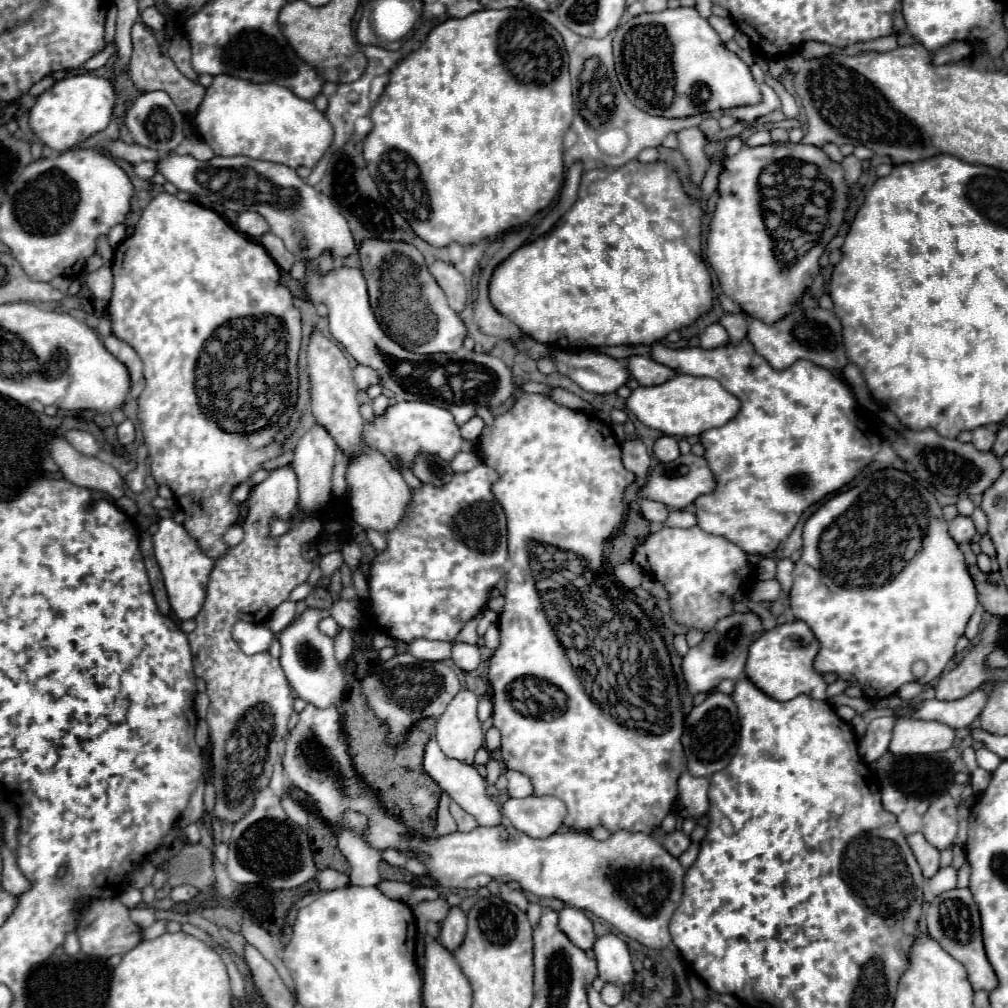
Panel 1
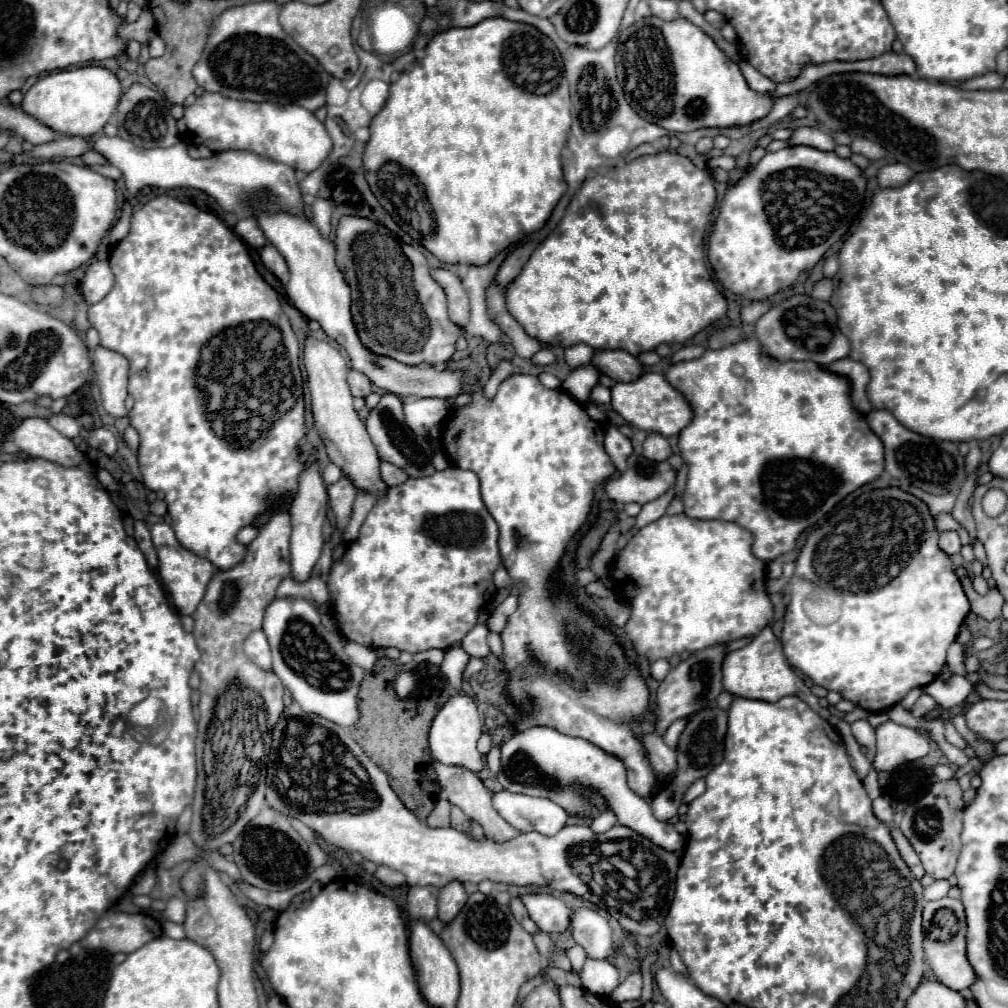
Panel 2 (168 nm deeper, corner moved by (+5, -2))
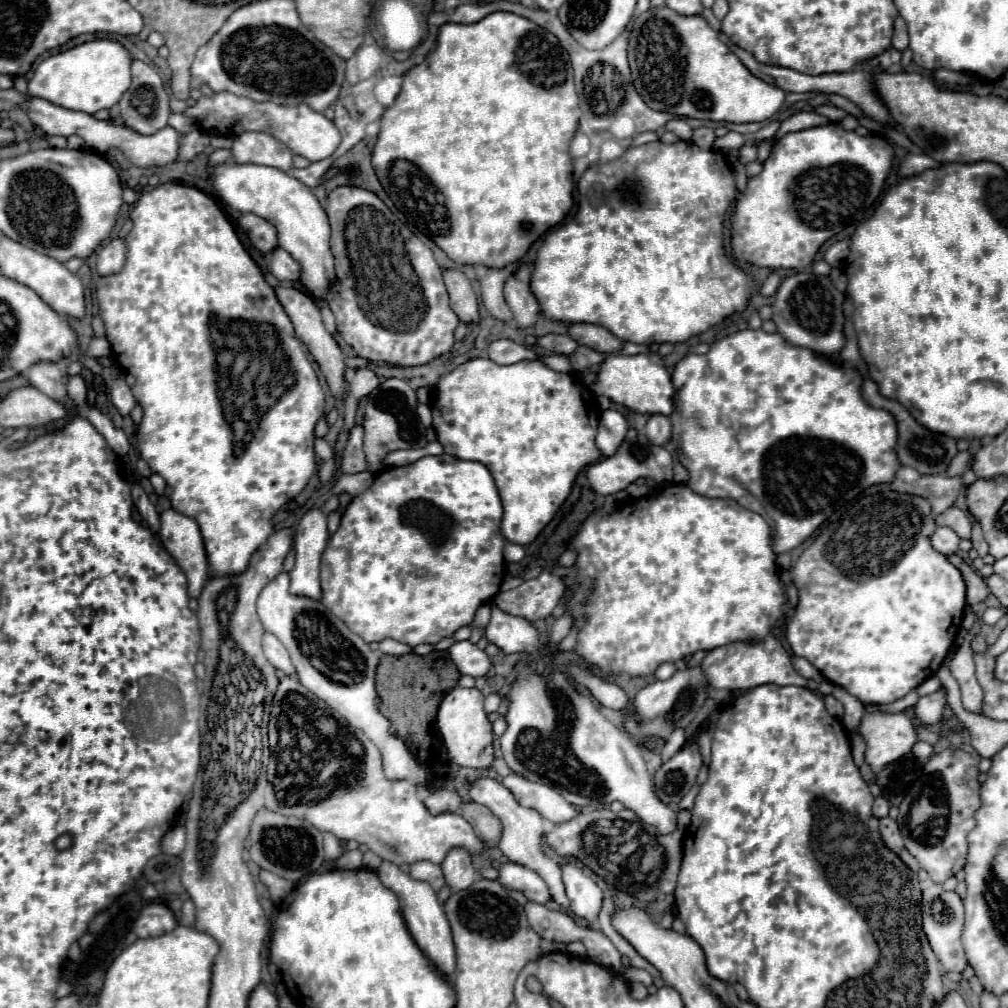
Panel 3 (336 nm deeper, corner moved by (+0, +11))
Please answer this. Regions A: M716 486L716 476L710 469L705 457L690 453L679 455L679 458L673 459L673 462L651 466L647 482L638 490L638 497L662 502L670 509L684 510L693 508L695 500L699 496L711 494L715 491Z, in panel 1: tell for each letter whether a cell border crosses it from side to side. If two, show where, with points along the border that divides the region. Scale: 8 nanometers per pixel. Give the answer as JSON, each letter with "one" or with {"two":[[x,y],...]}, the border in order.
{"A":"one"}

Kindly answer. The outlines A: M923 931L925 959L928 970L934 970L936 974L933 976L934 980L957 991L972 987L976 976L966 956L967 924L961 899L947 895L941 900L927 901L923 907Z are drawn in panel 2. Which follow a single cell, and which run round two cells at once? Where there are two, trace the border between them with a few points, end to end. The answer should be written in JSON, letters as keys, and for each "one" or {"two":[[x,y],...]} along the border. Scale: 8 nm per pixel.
{"A":"one"}

